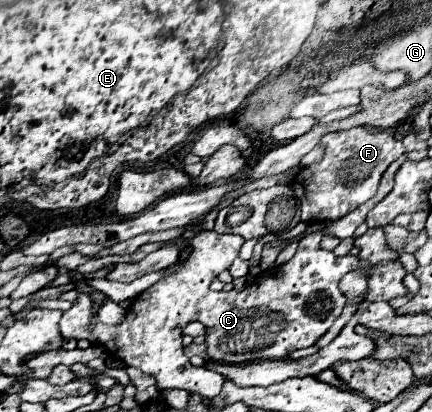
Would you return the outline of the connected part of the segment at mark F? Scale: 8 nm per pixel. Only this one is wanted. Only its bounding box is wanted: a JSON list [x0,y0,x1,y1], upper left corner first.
[292,127,406,223]

